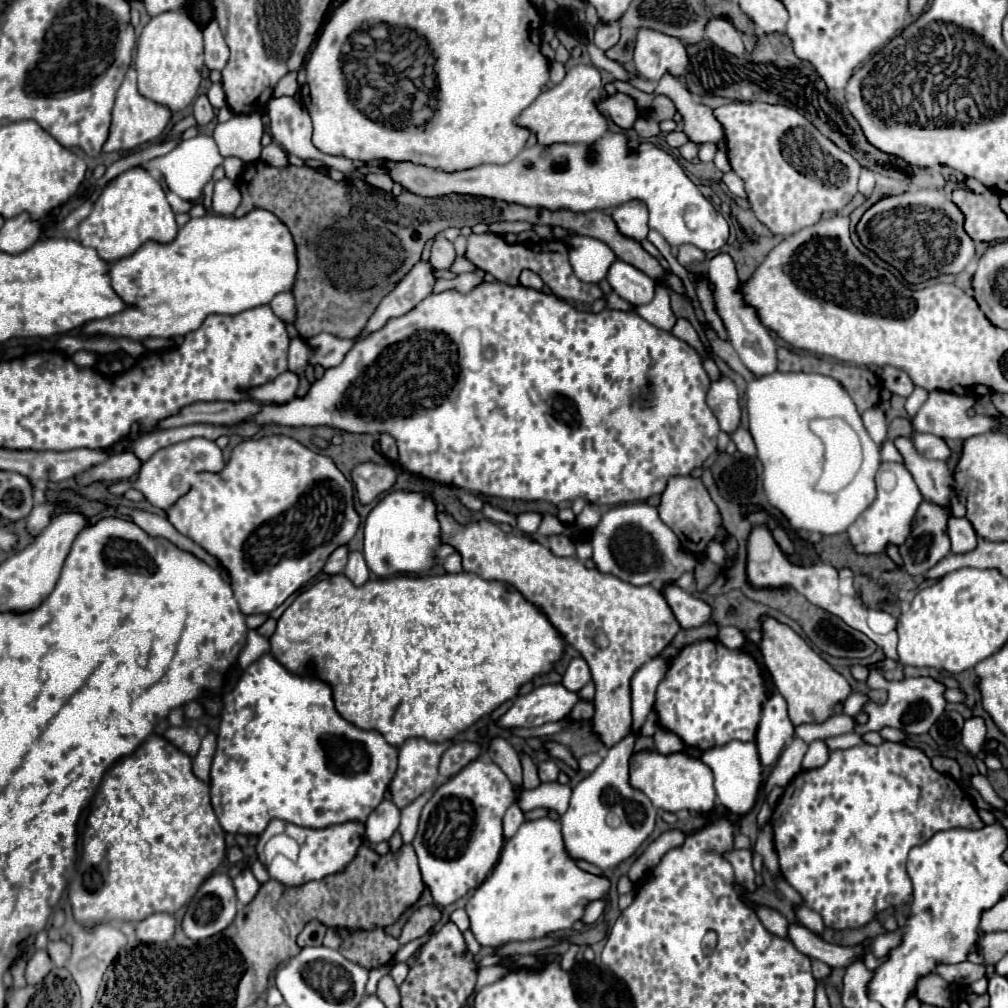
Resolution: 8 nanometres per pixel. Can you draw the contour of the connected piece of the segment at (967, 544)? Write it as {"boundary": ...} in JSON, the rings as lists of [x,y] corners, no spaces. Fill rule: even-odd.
{"boundary":[[[948,517],[948,537],[952,543],[952,553],[966,553],[966,549],[974,549],[976,531],[966,517]]]}

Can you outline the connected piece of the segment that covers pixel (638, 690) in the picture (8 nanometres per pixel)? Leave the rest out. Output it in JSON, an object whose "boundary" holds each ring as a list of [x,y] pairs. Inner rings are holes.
{"boundary":[[[666,647],[658,657],[644,663],[630,679],[630,691],[632,691],[632,733],[640,733],[640,727],[644,725],[648,713],[654,705],[654,693],[658,687],[658,681],[662,681],[662,669],[666,669],[666,657],[670,653],[678,653],[674,647]]]}

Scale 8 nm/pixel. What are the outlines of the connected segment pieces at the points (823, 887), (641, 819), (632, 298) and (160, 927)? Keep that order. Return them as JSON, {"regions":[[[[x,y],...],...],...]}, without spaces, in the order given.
{"regions":[[[[884,741],[878,747],[860,745],[860,747],[832,751],[826,765],[822,765],[818,769],[802,771],[786,785],[786,791],[780,797],[780,801],[776,803],[774,813],[772,813],[774,847],[778,853],[778,861],[780,861],[780,871],[782,871],[784,879],[804,897],[804,905],[818,911],[824,919],[824,925],[830,929],[862,927],[862,925],[870,923],[878,911],[884,911],[884,909],[890,909],[894,905],[902,905],[902,903],[906,905],[906,901],[910,901],[910,885],[912,885],[910,877],[906,873],[906,855],[908,855],[910,847],[922,845],[922,841],[926,841],[926,837],[930,837],[930,833],[938,833],[938,829],[952,829],[952,827],[962,827],[962,825],[966,825],[966,829],[976,829],[978,825],[984,825],[972,805],[972,799],[964,793],[964,789],[950,775],[938,773],[930,765],[930,759],[920,749],[906,747],[902,743],[890,743],[890,741]]],[[[630,733],[618,745],[608,749],[608,755],[598,765],[598,769],[572,789],[570,807],[560,815],[562,839],[570,859],[584,859],[608,871],[628,859],[652,833],[656,807],[640,789],[634,789],[630,785],[628,777],[628,761],[636,739],[638,737]]],[[[616,259],[608,273],[606,273],[606,281],[610,283],[610,287],[626,301],[630,301],[632,305],[644,305],[650,303],[654,297],[654,287],[656,281],[650,279],[646,273],[642,273],[640,269],[636,269],[634,265]]],[[[154,913],[148,919],[136,923],[136,935],[140,941],[168,941],[174,937],[176,931],[176,919],[170,913]]]]}

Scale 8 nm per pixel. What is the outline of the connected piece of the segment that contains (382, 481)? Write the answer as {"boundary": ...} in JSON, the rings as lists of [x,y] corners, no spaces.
{"boundary":[[[360,463],[352,469],[352,483],[356,487],[360,503],[368,505],[396,483],[396,471],[390,465]]]}

